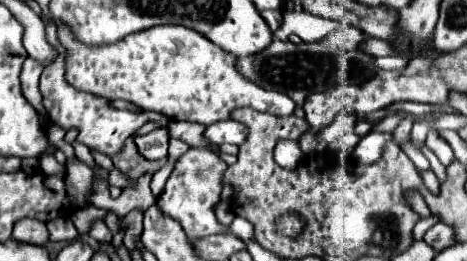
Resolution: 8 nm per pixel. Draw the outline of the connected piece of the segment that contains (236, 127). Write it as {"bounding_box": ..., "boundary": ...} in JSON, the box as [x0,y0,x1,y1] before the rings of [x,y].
{"bounding_box":[202,119,248,145],"boundary":[[[226,119],[226,121],[216,121],[216,123],[208,125],[202,135],[214,145],[222,145],[222,143],[240,145],[246,139],[248,129],[246,129],[246,125],[242,125],[234,119]]]}

